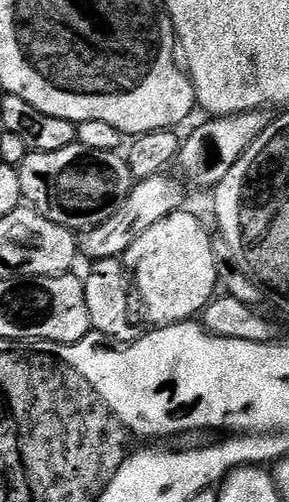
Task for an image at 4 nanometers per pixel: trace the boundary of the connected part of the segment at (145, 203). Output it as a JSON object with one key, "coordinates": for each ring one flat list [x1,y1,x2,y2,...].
{"coordinates":[[172,175,146,179,145,181,136,181,132,186,132,194,122,203,122,207,106,223,102,223,93,229,83,230,78,237,78,253,81,258,84,257,88,263,105,261,106,259,123,258,127,249,142,235,142,231,150,231,154,223,166,219,166,215,177,212,184,201,185,186,172,178]]}

